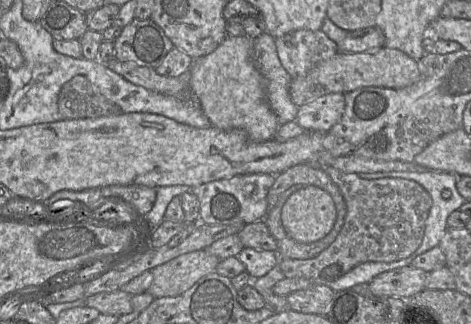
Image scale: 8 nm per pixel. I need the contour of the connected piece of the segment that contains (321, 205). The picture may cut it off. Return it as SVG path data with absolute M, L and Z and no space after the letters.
M314 185L292 193L281 210L282 225L297 242L311 243L324 238L333 228L337 211L331 195Z

